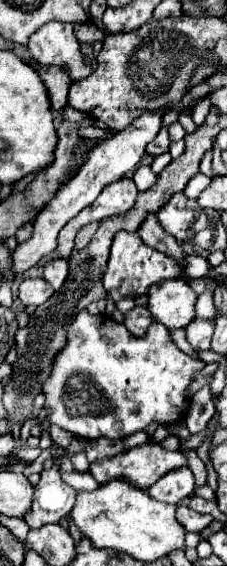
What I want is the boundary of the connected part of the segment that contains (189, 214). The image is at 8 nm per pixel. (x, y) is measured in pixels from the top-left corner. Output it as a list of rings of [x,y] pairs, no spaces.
[[[176,193],[170,197],[170,201],[156,213],[162,229],[176,237],[178,245],[184,245],[190,237],[190,229],[202,209],[196,205],[196,201],[188,199],[184,193]]]

